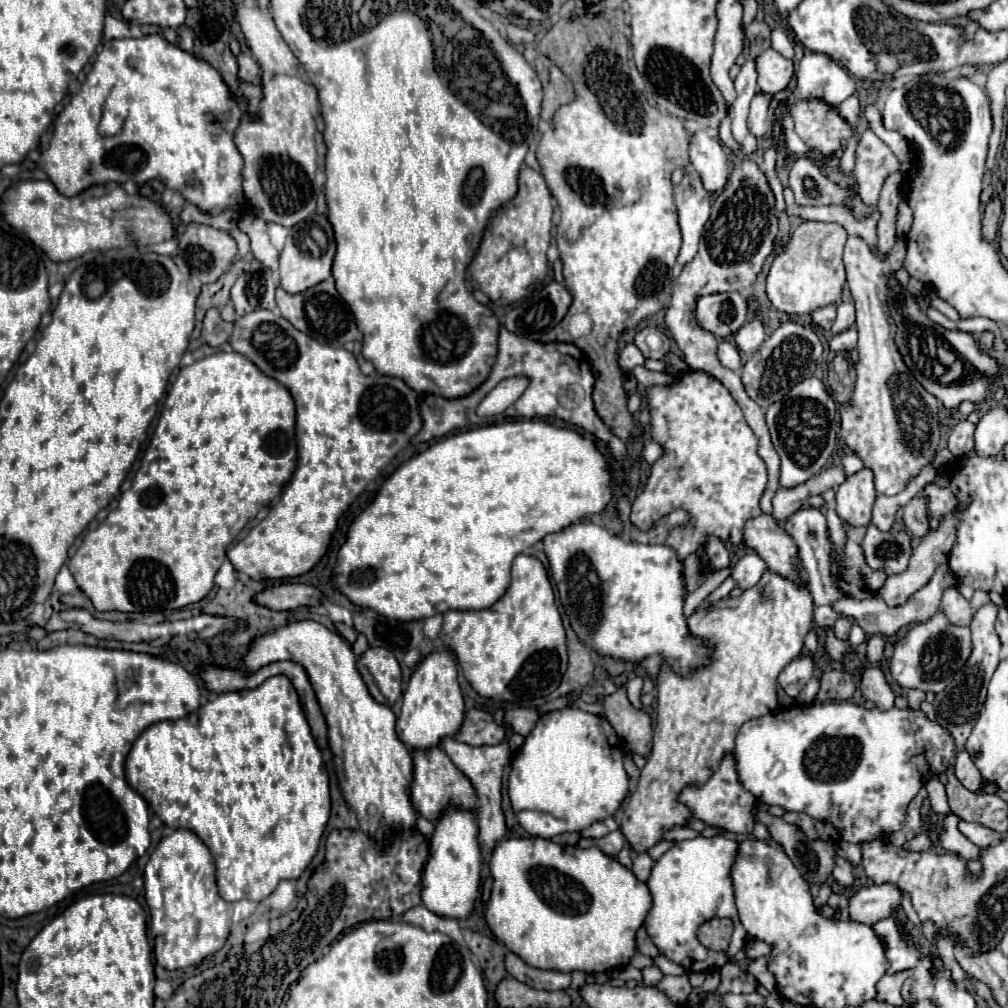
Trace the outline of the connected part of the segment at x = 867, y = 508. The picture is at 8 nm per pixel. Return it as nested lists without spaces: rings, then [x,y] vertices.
[[[868,468],[846,478],[836,490],[836,512],[850,526],[868,526],[876,500],[874,474]]]

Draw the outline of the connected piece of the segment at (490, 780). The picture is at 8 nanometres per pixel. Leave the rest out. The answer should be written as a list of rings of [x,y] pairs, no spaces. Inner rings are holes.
[[[444,738],[442,748],[450,756],[450,760],[470,778],[470,782],[476,788],[478,794],[478,842],[480,848],[494,848],[498,840],[506,838],[506,824],[502,814],[502,772],[510,764],[510,750],[508,744],[496,744],[496,746],[468,746],[454,738]]]

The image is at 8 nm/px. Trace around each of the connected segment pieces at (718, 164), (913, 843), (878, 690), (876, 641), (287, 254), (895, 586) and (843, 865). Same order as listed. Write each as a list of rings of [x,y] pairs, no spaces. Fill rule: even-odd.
[[[704,130],[692,132],[690,140],[690,162],[702,176],[702,182],[708,192],[718,192],[728,180],[728,158],[722,150],[722,144],[708,136]]]
[[[924,828],[924,832],[922,832],[918,838],[906,842],[906,844],[904,844],[904,850],[910,850],[910,852],[930,850],[930,838],[928,838],[928,834],[926,834],[926,828]]]
[[[862,666],[860,670],[860,690],[864,698],[872,700],[880,710],[894,706],[894,692],[888,686],[884,672],[878,666]]]
[[[872,636],[868,640],[868,654],[874,654],[874,664],[882,660],[882,652],[884,652],[884,640],[882,640],[882,636]]]
[[[314,214],[308,220],[296,224],[290,228],[286,246],[280,254],[280,286],[290,292],[302,292],[310,286],[316,286],[318,282],[324,282],[332,276],[332,260],[336,254],[336,240],[334,230],[326,214]]]
[[[946,516],[940,522],[940,528],[936,532],[930,530],[930,534],[924,536],[920,540],[920,544],[914,548],[914,554],[910,556],[908,568],[902,574],[894,574],[894,576],[886,578],[886,582],[884,582],[884,586],[882,586],[882,590],[878,594],[882,596],[882,600],[888,606],[900,606],[900,604],[904,604],[910,598],[910,594],[914,594],[916,590],[920,590],[932,578],[932,574],[936,570],[936,564],[942,564],[942,562],[948,560],[948,552],[950,552],[950,548],[954,544],[954,528],[956,528],[954,516]]]
[[[846,858],[836,860],[836,868],[834,868],[832,876],[834,876],[836,882],[840,882],[844,886],[850,886],[854,882],[854,870],[852,870],[852,866],[850,866],[850,862]]]

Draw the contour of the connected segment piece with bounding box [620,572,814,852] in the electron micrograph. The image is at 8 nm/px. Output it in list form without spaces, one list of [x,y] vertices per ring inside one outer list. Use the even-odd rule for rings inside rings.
[[[764,572],[754,588],[748,588],[738,598],[720,598],[716,606],[698,608],[688,618],[688,628],[694,636],[706,638],[714,650],[714,662],[696,670],[692,676],[682,678],[662,664],[658,674],[658,718],[654,730],[654,748],[650,752],[648,764],[642,768],[640,782],[634,794],[630,794],[624,804],[620,818],[620,830],[634,852],[648,852],[656,842],[664,838],[674,826],[686,826],[694,820],[688,806],[678,802],[678,794],[686,786],[702,786],[710,780],[710,774],[722,762],[726,754],[734,754],[734,740],[744,722],[766,716],[778,710],[778,674],[790,664],[792,658],[800,656],[804,646],[804,636],[812,628],[812,596],[808,588],[796,586],[774,572]]]

